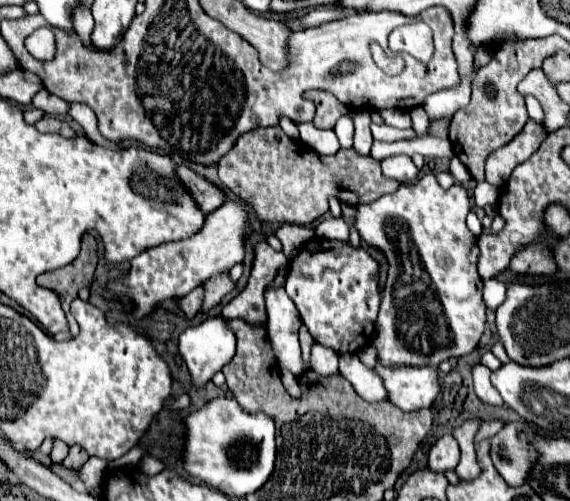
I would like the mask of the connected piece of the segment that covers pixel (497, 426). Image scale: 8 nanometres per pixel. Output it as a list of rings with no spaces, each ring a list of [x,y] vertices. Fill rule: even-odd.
[[[502,420],[483,421],[482,425],[475,437],[475,443],[479,443],[484,439],[490,439],[502,430],[505,423]]]

